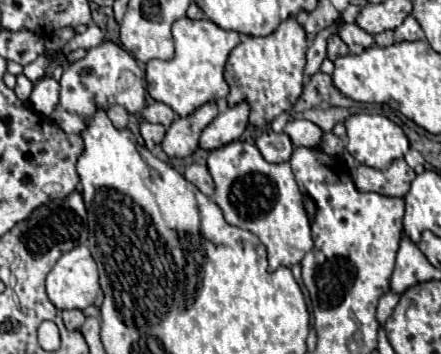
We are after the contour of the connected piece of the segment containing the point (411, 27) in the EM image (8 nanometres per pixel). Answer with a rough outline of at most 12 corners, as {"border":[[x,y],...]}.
{"border":[[413,17],[395,29],[395,43],[423,41],[425,33]]}

